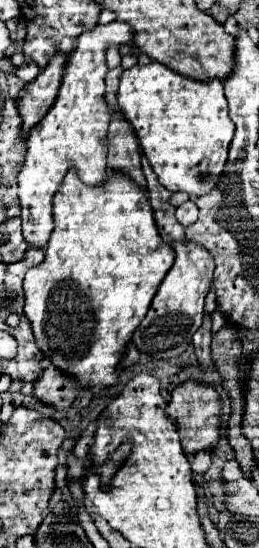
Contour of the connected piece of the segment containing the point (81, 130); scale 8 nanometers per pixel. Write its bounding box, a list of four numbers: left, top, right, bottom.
[18,22,134,248]

